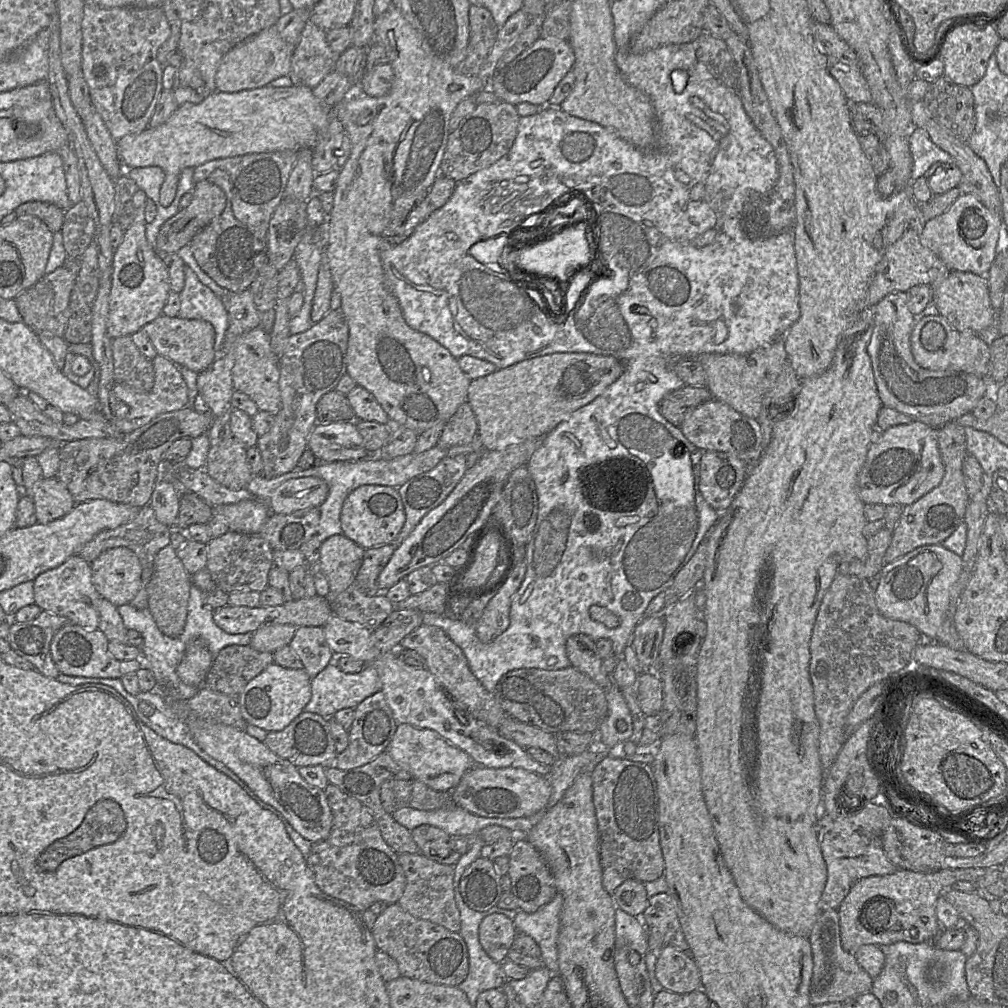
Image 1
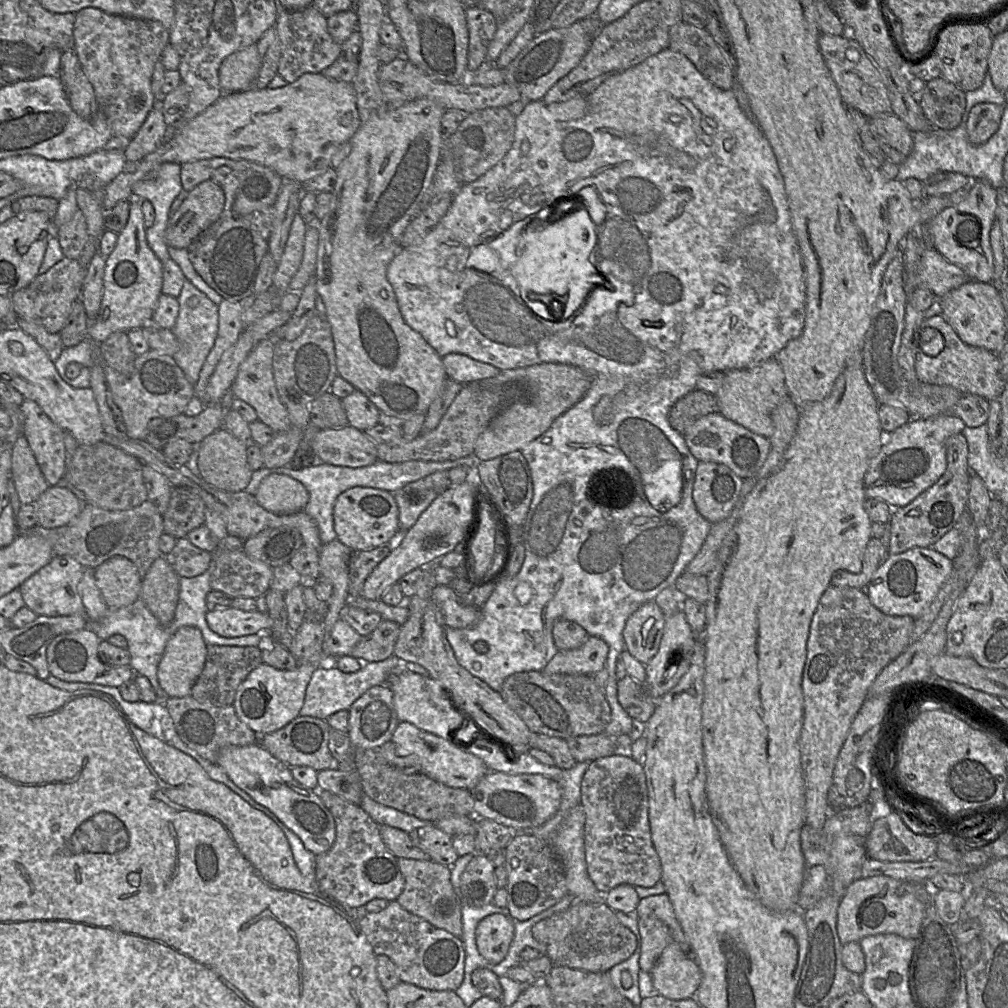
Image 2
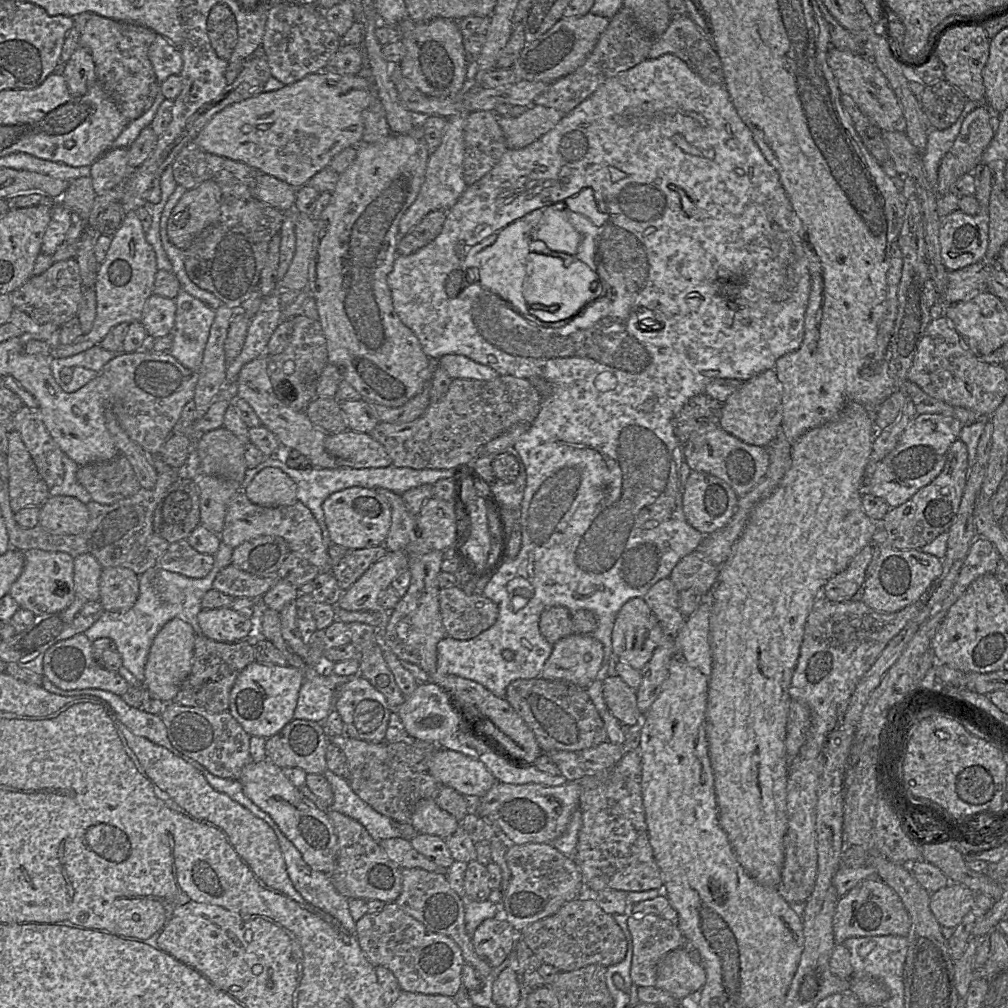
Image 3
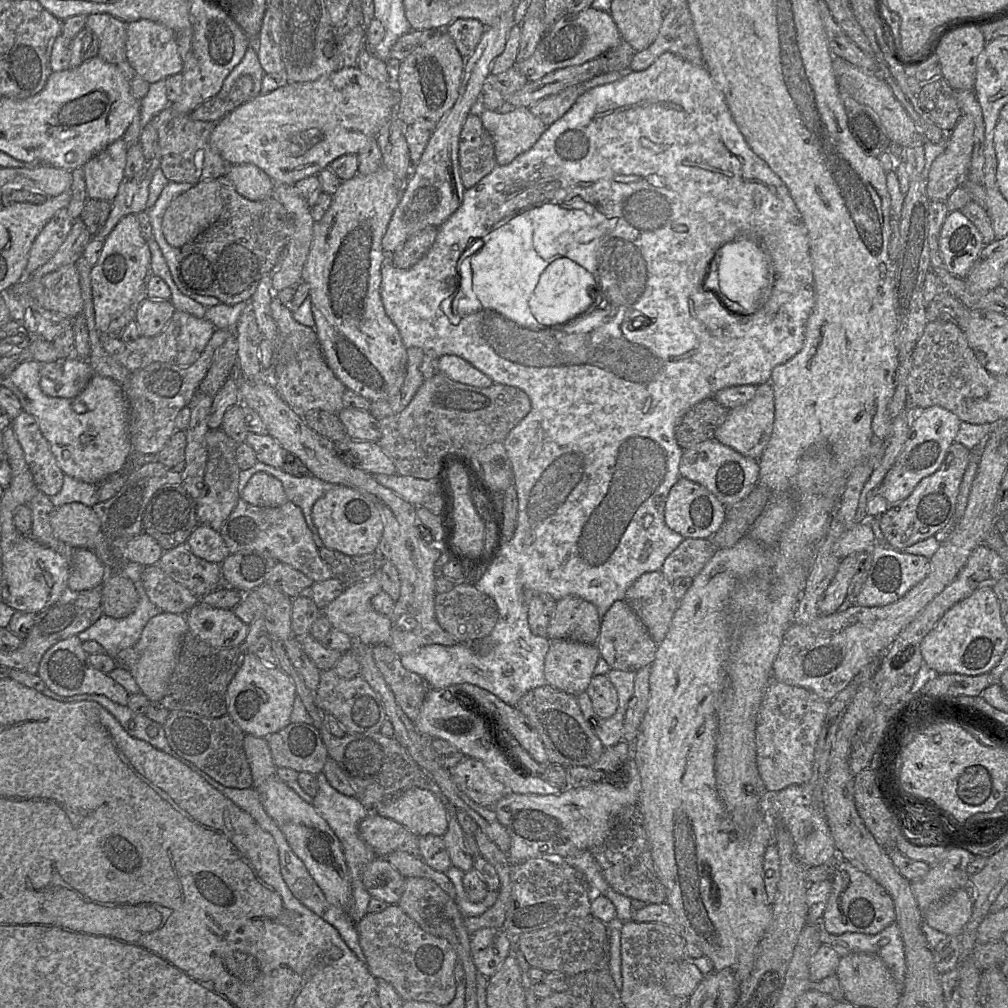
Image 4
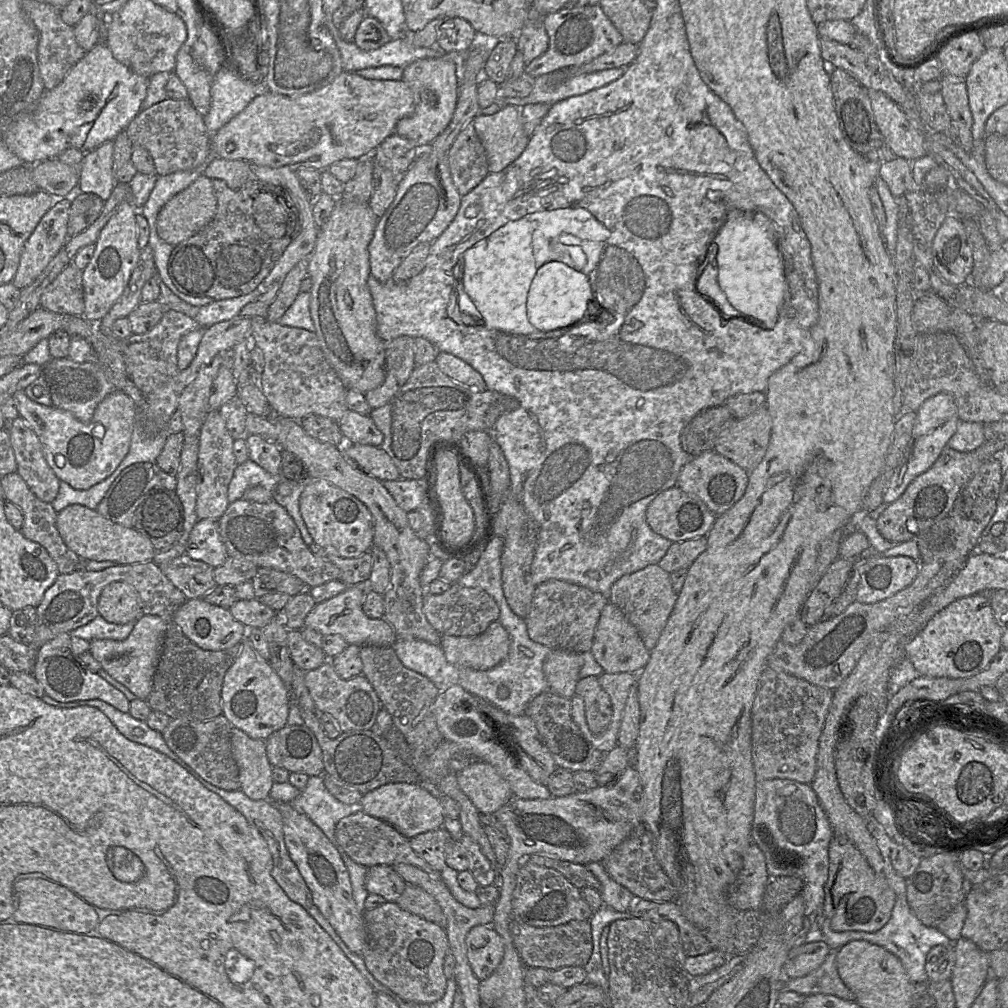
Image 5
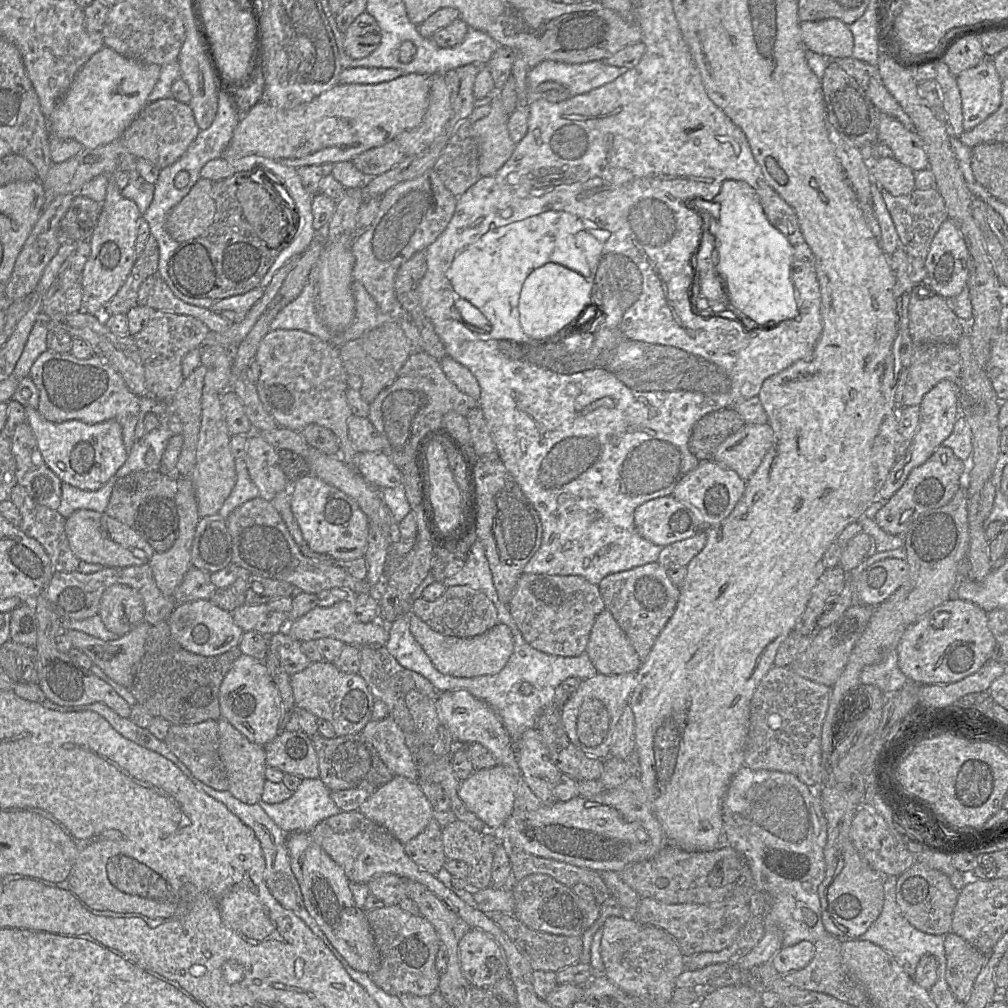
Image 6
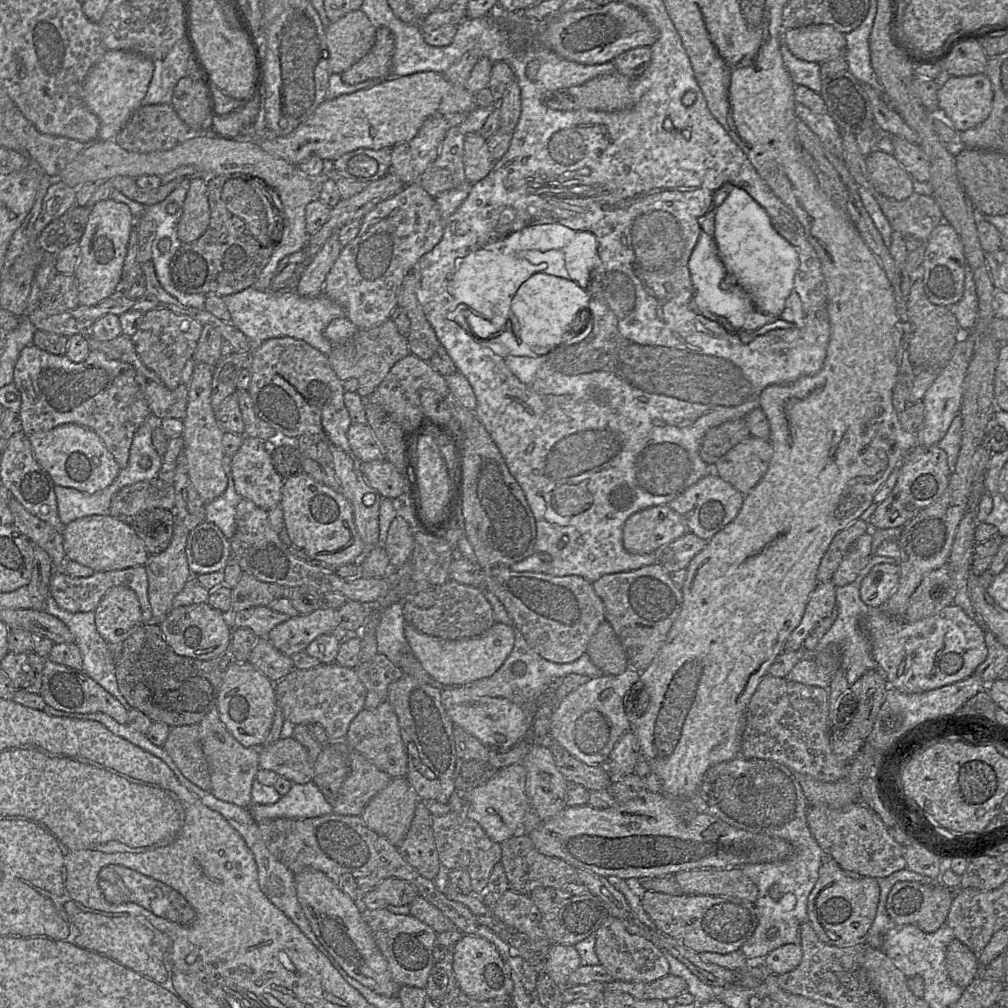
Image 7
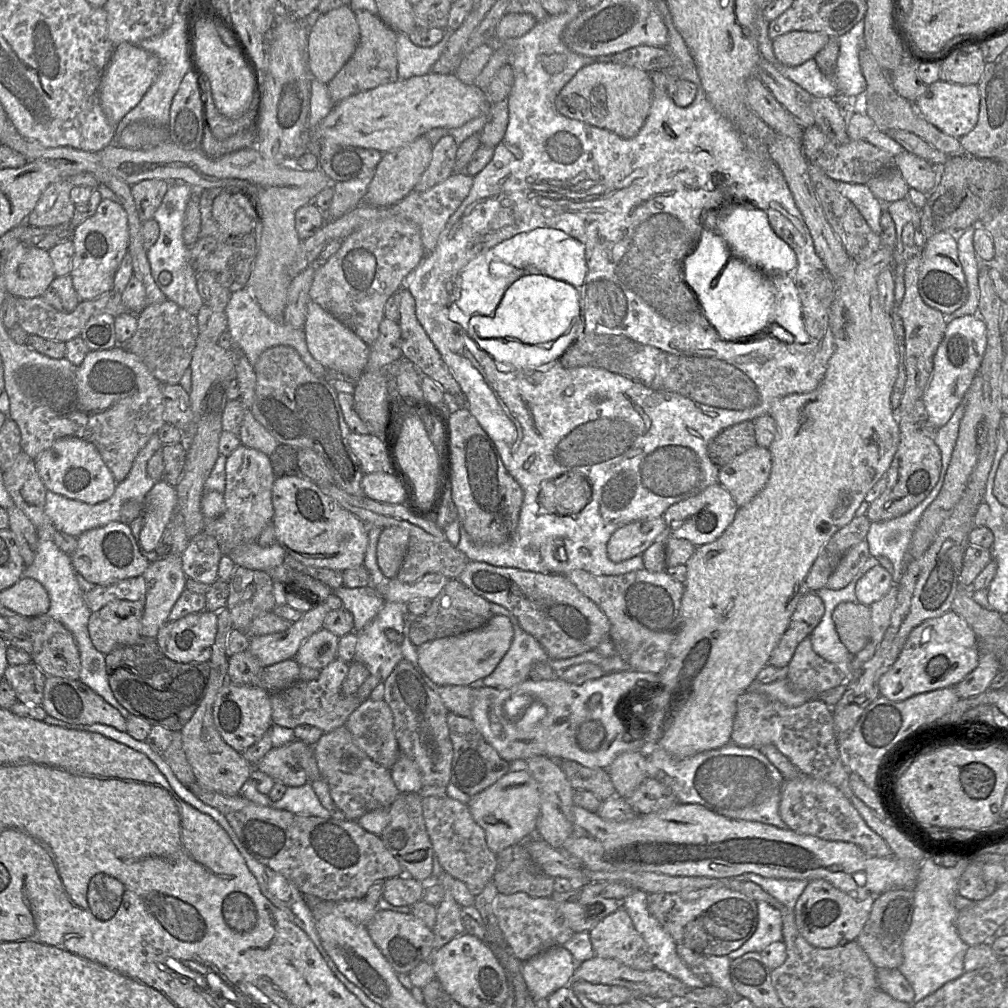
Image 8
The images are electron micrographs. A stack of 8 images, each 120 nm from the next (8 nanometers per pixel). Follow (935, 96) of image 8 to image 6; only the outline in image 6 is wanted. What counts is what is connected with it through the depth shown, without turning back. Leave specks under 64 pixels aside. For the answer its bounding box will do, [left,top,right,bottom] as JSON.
[956,58,1001,131]

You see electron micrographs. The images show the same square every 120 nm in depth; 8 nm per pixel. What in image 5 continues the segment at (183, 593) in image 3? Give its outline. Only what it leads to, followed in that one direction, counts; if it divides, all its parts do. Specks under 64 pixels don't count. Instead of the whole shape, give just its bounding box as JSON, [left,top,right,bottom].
[69,614,137,641]

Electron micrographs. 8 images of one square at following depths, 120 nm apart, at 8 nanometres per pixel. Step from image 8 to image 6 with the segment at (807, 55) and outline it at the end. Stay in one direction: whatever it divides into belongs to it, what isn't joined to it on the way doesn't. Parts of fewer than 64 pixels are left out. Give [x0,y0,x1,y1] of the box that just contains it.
[800,19,853,60]

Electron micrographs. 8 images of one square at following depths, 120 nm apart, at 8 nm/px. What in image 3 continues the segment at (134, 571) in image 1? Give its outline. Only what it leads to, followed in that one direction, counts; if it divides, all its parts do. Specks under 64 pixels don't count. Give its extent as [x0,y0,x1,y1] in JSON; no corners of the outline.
[100,568,139,611]

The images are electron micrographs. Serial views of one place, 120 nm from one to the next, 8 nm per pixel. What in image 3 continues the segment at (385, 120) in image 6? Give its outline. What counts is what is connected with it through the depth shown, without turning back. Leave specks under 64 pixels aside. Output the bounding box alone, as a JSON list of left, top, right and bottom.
[193,71,370,190]

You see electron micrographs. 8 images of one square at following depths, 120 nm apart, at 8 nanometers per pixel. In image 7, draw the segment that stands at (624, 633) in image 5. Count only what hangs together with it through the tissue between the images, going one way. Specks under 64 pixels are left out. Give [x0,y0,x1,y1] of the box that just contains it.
[586,620,629,675]

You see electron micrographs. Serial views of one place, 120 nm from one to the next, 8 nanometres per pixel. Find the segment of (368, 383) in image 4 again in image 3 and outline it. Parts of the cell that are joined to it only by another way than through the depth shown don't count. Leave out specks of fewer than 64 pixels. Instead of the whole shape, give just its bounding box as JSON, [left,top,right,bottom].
[307,121,430,405]

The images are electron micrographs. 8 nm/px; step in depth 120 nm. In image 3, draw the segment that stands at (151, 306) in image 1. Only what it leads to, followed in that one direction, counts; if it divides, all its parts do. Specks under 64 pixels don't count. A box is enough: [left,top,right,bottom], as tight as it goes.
[24,211,158,358]

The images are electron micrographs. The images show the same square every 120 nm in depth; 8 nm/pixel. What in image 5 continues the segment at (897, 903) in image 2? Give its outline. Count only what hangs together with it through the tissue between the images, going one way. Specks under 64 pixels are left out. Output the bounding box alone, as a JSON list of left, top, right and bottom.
[824,831,896,932]

